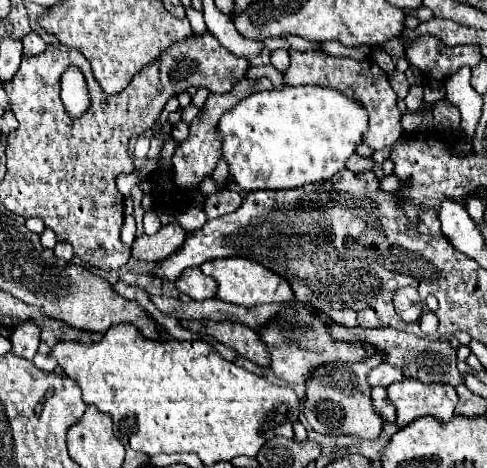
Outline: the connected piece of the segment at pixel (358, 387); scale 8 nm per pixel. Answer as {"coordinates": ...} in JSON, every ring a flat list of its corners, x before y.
{"coordinates":[[378,359,358,363,332,361,310,373,310,379,306,379,302,411,314,431,326,435,356,435,364,439,376,439,380,435,382,419,374,413,374,407,370,407,370,385,366,383,366,375,374,365,378,365]]}

